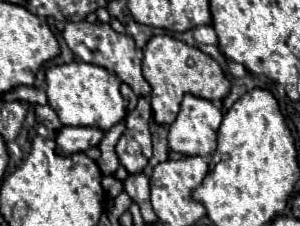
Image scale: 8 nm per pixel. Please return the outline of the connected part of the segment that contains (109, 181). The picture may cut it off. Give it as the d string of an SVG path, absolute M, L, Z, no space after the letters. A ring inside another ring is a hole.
M112 175L103 177L103 189L113 198L117 197L117 194L124 190L122 181L117 180L117 178L113 178Z

